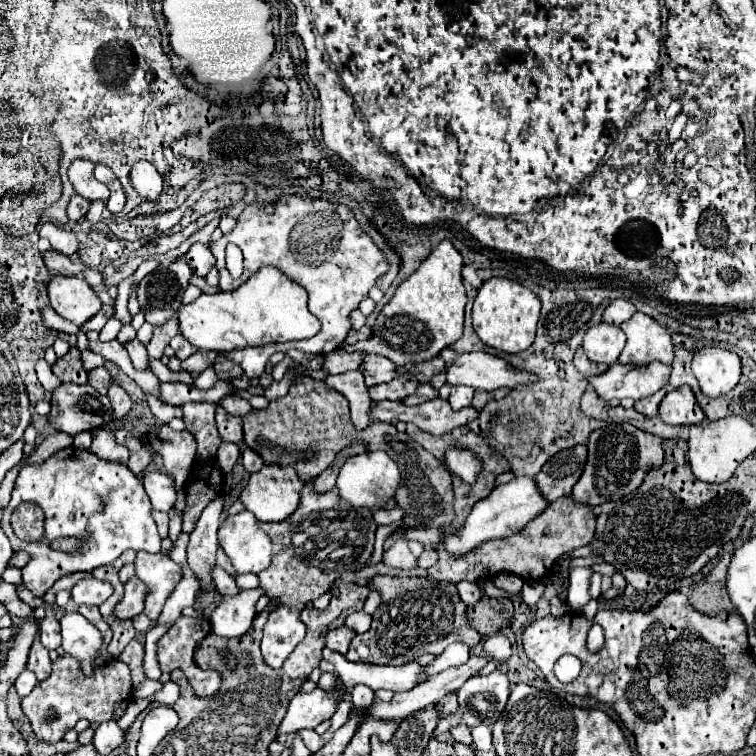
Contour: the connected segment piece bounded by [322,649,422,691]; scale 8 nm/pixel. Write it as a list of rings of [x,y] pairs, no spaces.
[[[324,649],[322,659],[334,665],[334,673],[342,681],[346,689],[356,685],[368,685],[370,689],[392,689],[392,691],[408,691],[418,683],[422,667],[418,663],[406,663],[400,667],[392,665],[368,665],[364,661],[348,661],[344,655]]]

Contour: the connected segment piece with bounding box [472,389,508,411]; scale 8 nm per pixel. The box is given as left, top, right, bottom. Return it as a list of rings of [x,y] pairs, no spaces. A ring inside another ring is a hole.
[[[496,389],[496,391],[476,391],[474,393],[474,401],[472,401],[472,407],[474,409],[482,409],[490,399],[500,399],[508,393],[508,389]]]

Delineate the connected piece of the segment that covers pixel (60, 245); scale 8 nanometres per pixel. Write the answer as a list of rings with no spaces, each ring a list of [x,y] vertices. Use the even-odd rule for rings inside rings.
[[[44,223],[38,233],[40,233],[40,237],[46,237],[52,243],[52,247],[58,253],[62,253],[62,255],[68,255],[70,257],[74,253],[74,249],[78,249],[76,235],[72,231],[66,231],[66,229],[56,227],[54,223]]]

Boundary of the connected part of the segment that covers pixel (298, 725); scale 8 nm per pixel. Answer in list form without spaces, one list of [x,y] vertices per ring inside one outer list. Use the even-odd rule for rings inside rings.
[[[314,689],[312,693],[298,693],[288,705],[288,713],[278,727],[278,735],[316,729],[322,721],[332,717],[334,707],[336,701],[322,689]]]

